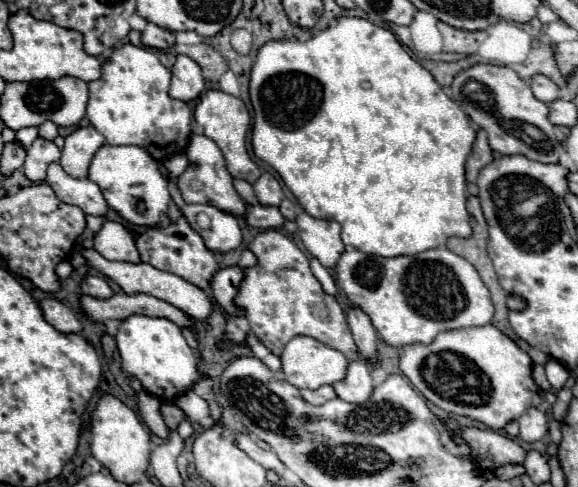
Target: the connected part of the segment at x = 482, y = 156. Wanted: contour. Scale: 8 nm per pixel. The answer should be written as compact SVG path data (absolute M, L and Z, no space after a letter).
M478 130L476 134L476 142L472 146L472 152L466 160L466 182L476 182L476 176L480 172L480 168L488 166L492 162L492 150L488 146L488 138L484 130Z

